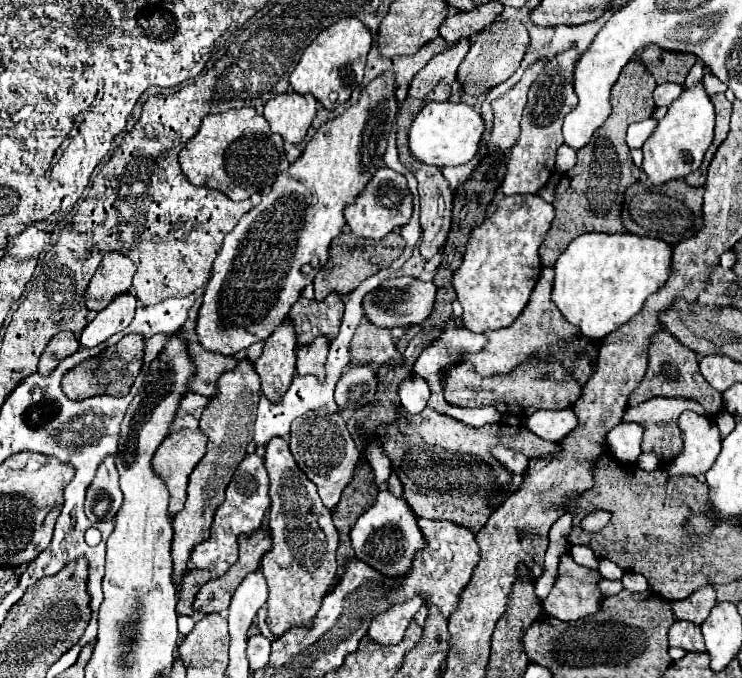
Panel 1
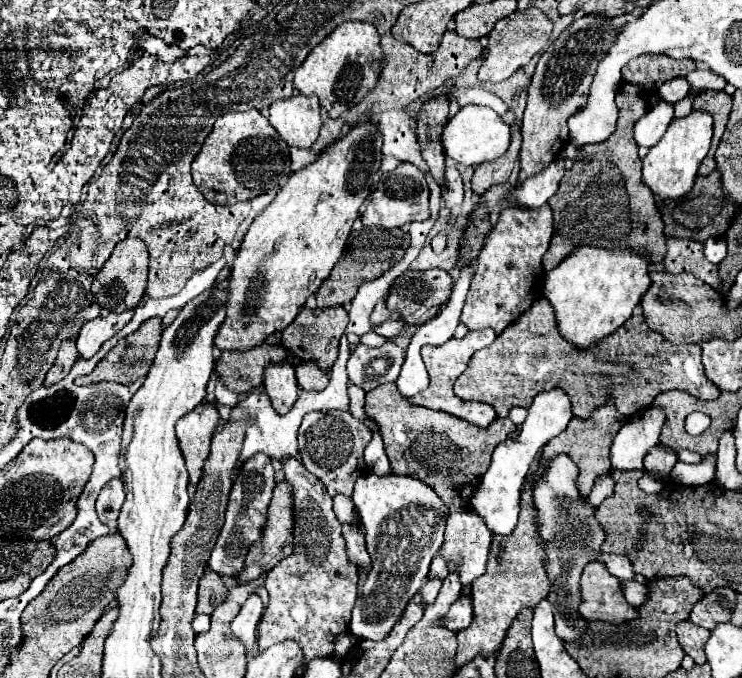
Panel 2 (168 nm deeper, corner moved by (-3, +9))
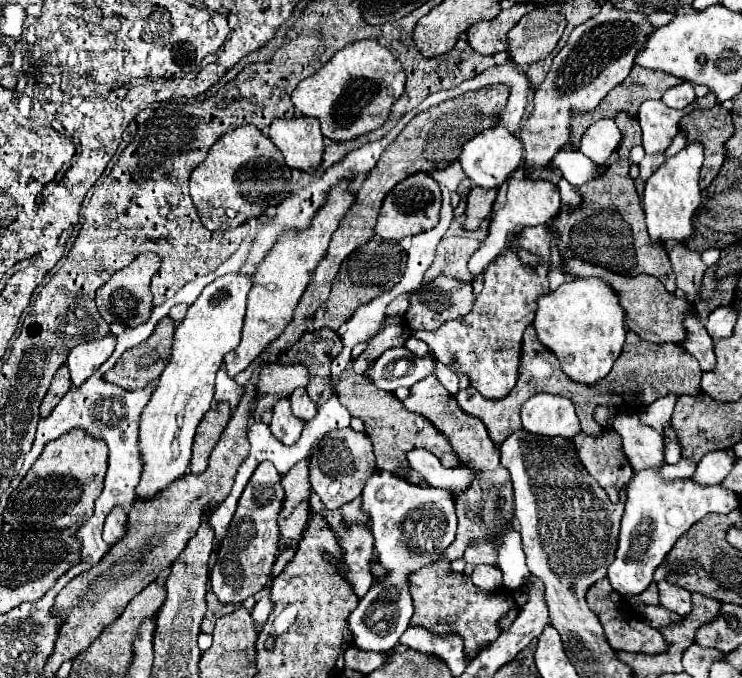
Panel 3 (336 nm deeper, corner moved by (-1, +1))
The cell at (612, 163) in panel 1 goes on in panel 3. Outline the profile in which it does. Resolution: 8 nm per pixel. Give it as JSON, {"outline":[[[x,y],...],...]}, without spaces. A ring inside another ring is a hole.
{"outline":[[[621,113],[615,119],[617,127],[623,131],[623,145],[619,147],[621,159],[615,161],[601,179],[591,179],[579,191],[583,193],[583,205],[575,211],[563,209],[553,219],[555,233],[561,235],[561,257],[571,259],[579,257],[593,265],[607,267],[609,271],[617,271],[621,275],[651,275],[663,283],[667,293],[681,295],[675,285],[675,275],[671,273],[671,263],[663,245],[651,245],[647,235],[643,209],[639,205],[639,195],[635,191],[635,183],[629,177],[631,163],[627,161],[627,153],[633,145],[641,143],[641,127],[637,119],[631,119],[627,113]]]}

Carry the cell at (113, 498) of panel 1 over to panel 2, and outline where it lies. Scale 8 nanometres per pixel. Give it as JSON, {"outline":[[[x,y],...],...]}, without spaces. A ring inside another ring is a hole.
{"outline":[[[115,477],[109,483],[105,483],[105,487],[101,489],[101,493],[97,497],[97,503],[95,503],[95,509],[97,509],[97,515],[99,515],[101,523],[109,525],[109,523],[117,521],[123,501],[125,501],[123,481],[119,477]]]}

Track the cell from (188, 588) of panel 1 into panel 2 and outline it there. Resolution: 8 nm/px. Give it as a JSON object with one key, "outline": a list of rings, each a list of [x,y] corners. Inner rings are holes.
{"outline":[[[205,569],[203,577],[199,579],[199,591],[197,591],[197,613],[211,615],[213,609],[223,603],[227,595],[227,587],[223,585],[221,577],[213,573],[211,569]]]}

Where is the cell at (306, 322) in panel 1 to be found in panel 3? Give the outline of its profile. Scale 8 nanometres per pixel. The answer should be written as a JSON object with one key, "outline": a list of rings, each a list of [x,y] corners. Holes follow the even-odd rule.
{"outline":[[[307,331],[299,345],[293,345],[283,357],[279,357],[281,365],[305,365],[311,373],[311,385],[307,393],[315,405],[323,405],[331,397],[329,387],[329,365],[341,351],[341,339],[335,331]]]}

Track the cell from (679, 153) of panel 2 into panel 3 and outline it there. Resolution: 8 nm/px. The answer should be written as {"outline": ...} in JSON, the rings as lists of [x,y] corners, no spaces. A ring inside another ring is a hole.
{"outline":[[[699,143],[687,145],[675,157],[667,159],[645,183],[643,191],[643,211],[647,219],[649,237],[653,243],[685,243],[695,237],[693,215],[701,205],[701,189],[699,189],[699,169],[703,161],[703,147]]]}

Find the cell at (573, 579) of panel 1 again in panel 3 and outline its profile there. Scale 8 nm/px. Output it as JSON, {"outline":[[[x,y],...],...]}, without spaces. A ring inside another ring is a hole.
{"outline":[[[607,579],[597,581],[589,591],[587,591],[587,605],[589,609],[599,617],[607,641],[611,643],[611,647],[615,651],[629,651],[629,653],[645,653],[645,655],[657,655],[657,653],[665,653],[667,651],[667,643],[663,639],[663,635],[655,629],[649,629],[643,623],[633,623],[633,611],[631,607],[625,603],[623,597],[619,597],[619,593],[615,593],[615,589],[611,589],[611,583]]]}

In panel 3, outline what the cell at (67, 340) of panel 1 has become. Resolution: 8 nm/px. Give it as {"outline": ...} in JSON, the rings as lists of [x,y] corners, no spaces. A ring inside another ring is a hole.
{"outline":[[[63,365],[55,373],[55,377],[53,377],[53,381],[49,385],[49,391],[47,391],[47,395],[45,395],[43,403],[41,403],[41,417],[49,417],[51,411],[53,411],[53,407],[63,399],[63,395],[69,389],[71,389],[71,379],[67,377],[67,365]]]}

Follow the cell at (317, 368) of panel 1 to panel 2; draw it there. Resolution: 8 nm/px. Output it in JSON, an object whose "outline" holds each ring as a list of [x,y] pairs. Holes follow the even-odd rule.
{"outline":[[[301,361],[297,367],[297,383],[303,389],[323,389],[329,383],[329,373],[317,361]]]}

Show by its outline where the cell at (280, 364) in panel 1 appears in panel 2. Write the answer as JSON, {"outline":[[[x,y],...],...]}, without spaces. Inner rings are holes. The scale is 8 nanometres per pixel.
{"outline":[[[289,361],[267,365],[263,385],[265,385],[265,391],[277,413],[287,413],[293,407],[293,403],[297,401],[299,391],[301,391],[297,385],[295,367]]]}

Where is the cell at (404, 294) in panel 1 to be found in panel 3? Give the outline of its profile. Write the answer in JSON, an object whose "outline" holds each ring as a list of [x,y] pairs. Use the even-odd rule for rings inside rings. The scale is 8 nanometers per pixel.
{"outline":[[[437,277],[427,287],[421,287],[419,291],[411,293],[411,305],[409,305],[407,315],[405,315],[407,327],[425,329],[425,331],[439,329],[439,325],[443,325],[445,321],[465,317],[471,311],[473,301],[475,301],[475,293],[473,293],[471,283],[463,283],[463,281],[457,281],[453,277]]]}

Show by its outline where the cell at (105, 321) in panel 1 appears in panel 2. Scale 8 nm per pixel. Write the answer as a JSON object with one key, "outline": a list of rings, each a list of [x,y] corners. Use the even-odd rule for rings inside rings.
{"outline":[[[127,309],[123,313],[105,313],[105,317],[97,317],[87,321],[77,337],[77,349],[81,357],[93,357],[99,347],[111,339],[117,331],[121,331],[133,317],[133,309]]]}

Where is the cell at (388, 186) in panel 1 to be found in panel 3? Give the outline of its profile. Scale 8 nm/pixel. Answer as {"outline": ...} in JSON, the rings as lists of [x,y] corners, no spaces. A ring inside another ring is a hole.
{"outline":[[[417,173],[407,177],[405,181],[401,181],[383,201],[377,225],[375,225],[375,233],[383,239],[393,239],[393,241],[401,241],[403,237],[409,235],[419,235],[423,231],[429,231],[437,225],[439,221],[439,209],[441,209],[441,189],[437,185],[437,181],[429,175],[429,173]]]}

